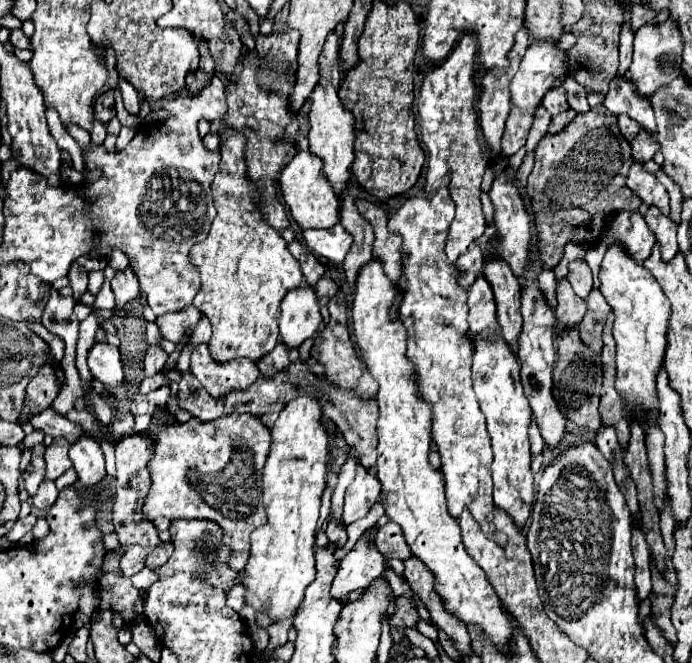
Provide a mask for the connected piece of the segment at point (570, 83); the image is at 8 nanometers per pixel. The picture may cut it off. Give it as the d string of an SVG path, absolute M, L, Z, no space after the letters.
M571 76L565 80L563 88L567 90L567 102L569 106L575 110L575 112L587 112L589 110L589 104L587 104L587 98L585 98L585 90L581 84L577 84Z

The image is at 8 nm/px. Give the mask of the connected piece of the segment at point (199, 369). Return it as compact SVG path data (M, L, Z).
M199 344L191 352L191 372L199 378L213 398L219 398L233 390L247 390L251 382L259 378L259 370L249 360L233 360L227 364L217 364L209 358L205 344Z

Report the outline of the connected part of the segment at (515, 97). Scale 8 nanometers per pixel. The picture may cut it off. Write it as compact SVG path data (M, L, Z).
M533 42L511 80L511 102L533 114L545 92L553 88L555 78L567 72L567 56L555 48L555 42Z

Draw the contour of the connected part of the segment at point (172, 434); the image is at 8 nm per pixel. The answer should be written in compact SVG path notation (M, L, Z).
M169 388L153 390L145 396L135 396L131 402L131 414L135 418L135 426L131 434L141 434L153 440L153 456L147 462L149 474L151 474L151 488L145 498L143 506L143 518L153 522L157 516L165 518L187 518L187 520L213 520L223 530L225 546L231 548L229 568L235 572L243 572L245 564L249 560L249 534L263 526L267 522L265 508L261 502L261 470L265 464L265 458L269 454L271 446L271 432L267 426L261 424L261 420L253 414L229 414L225 418L217 418L213 422L199 422L197 418L191 418L183 424L173 426L155 426L153 414L157 408L163 408L163 398L169 398Z

